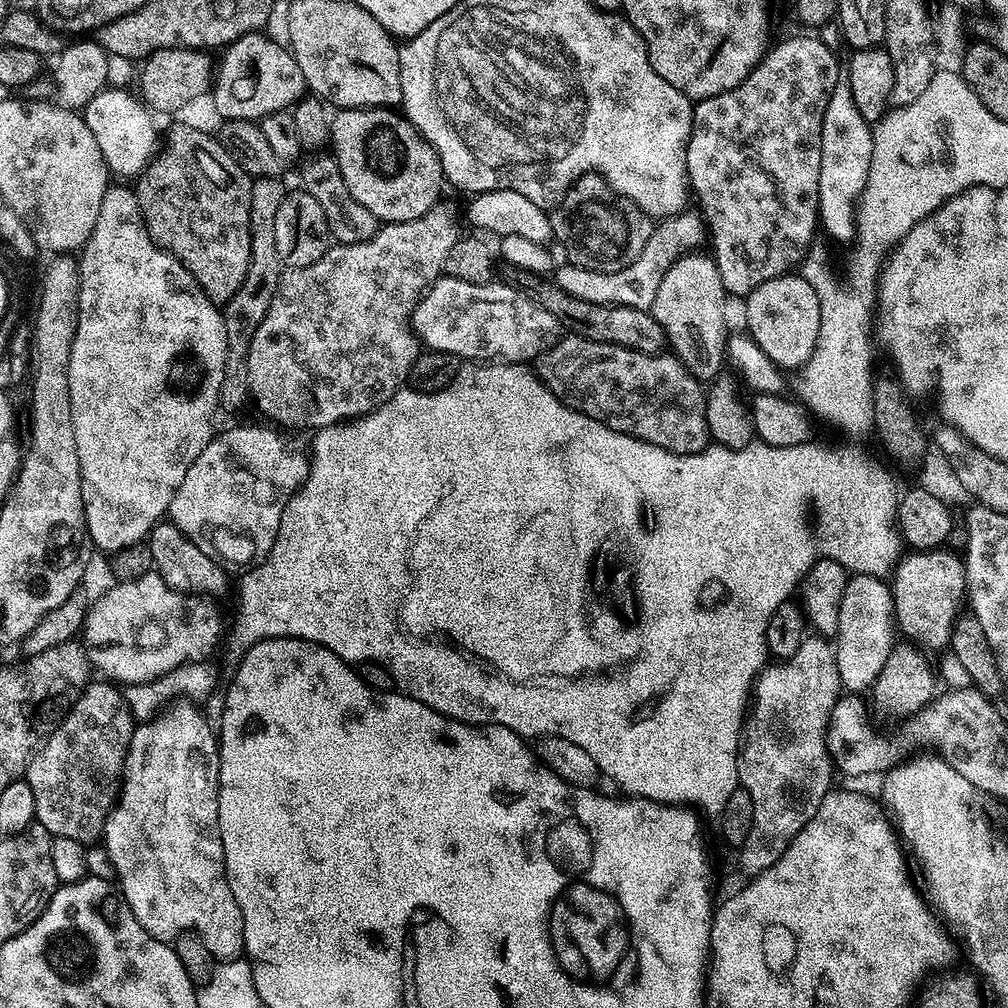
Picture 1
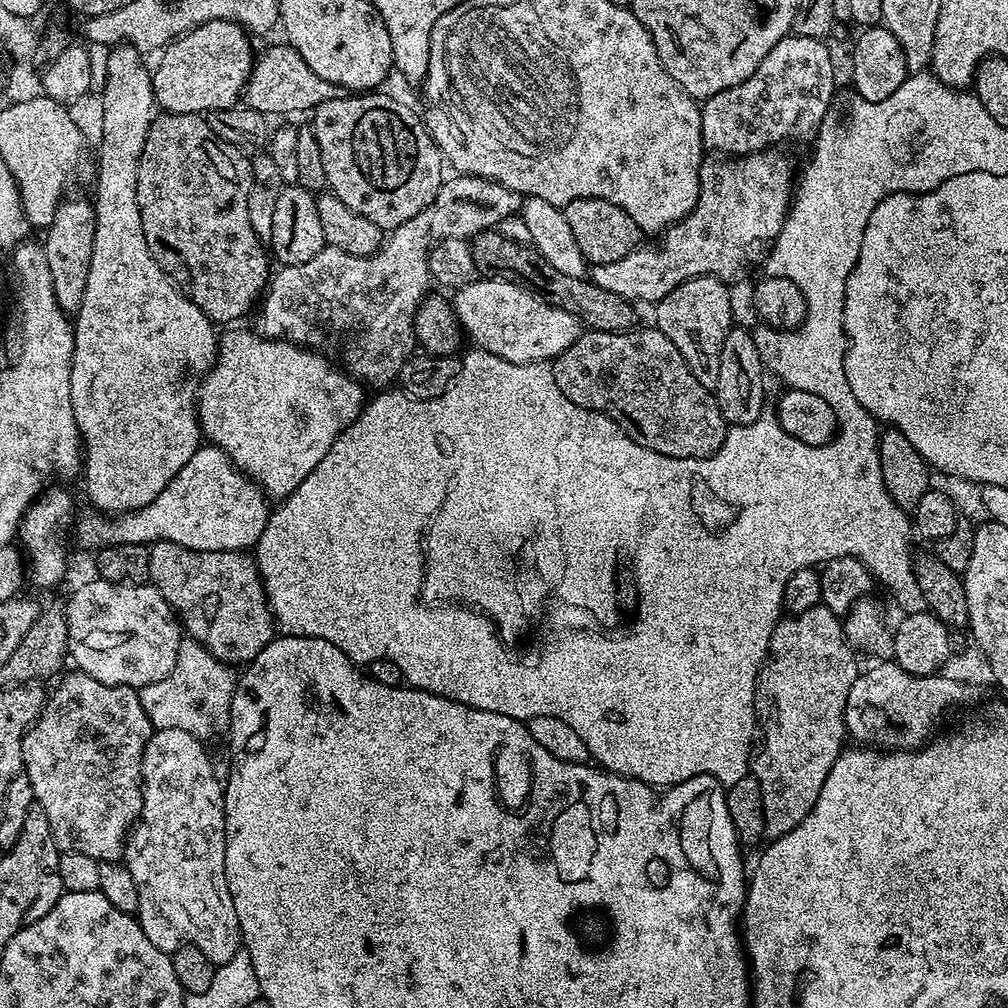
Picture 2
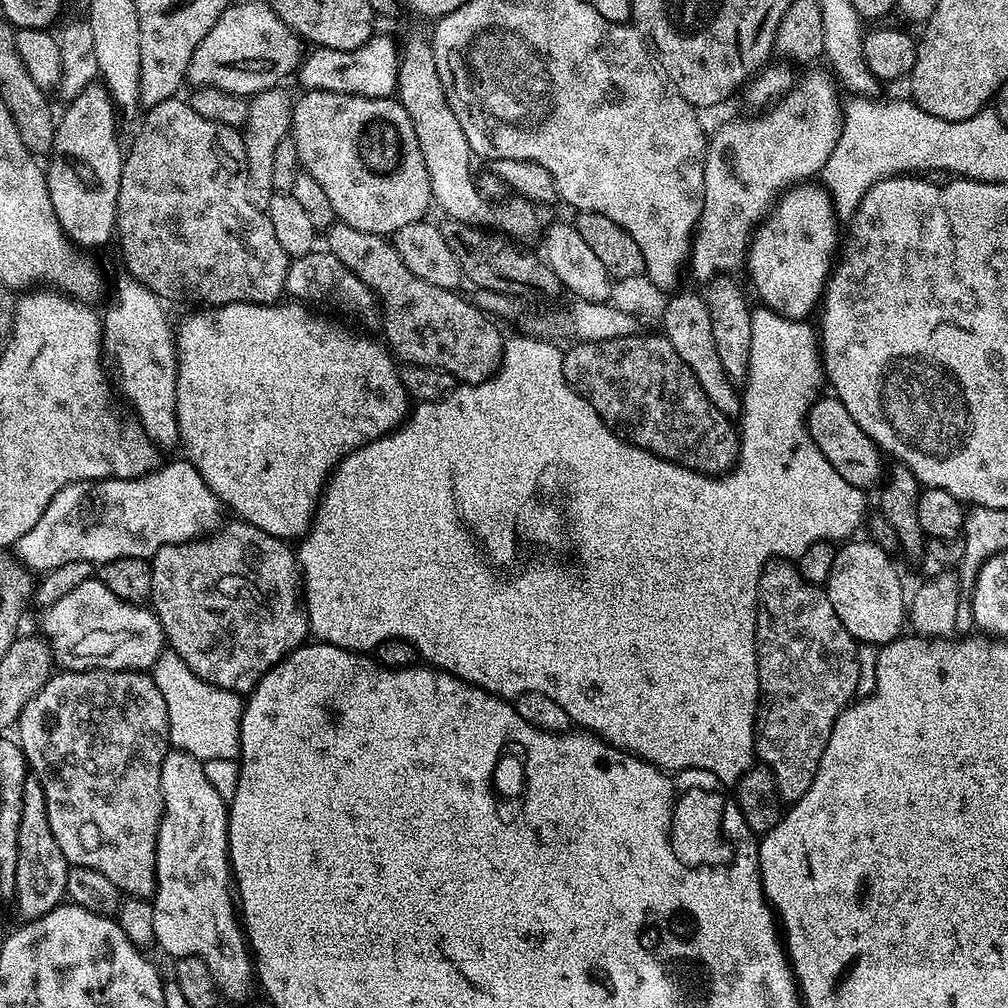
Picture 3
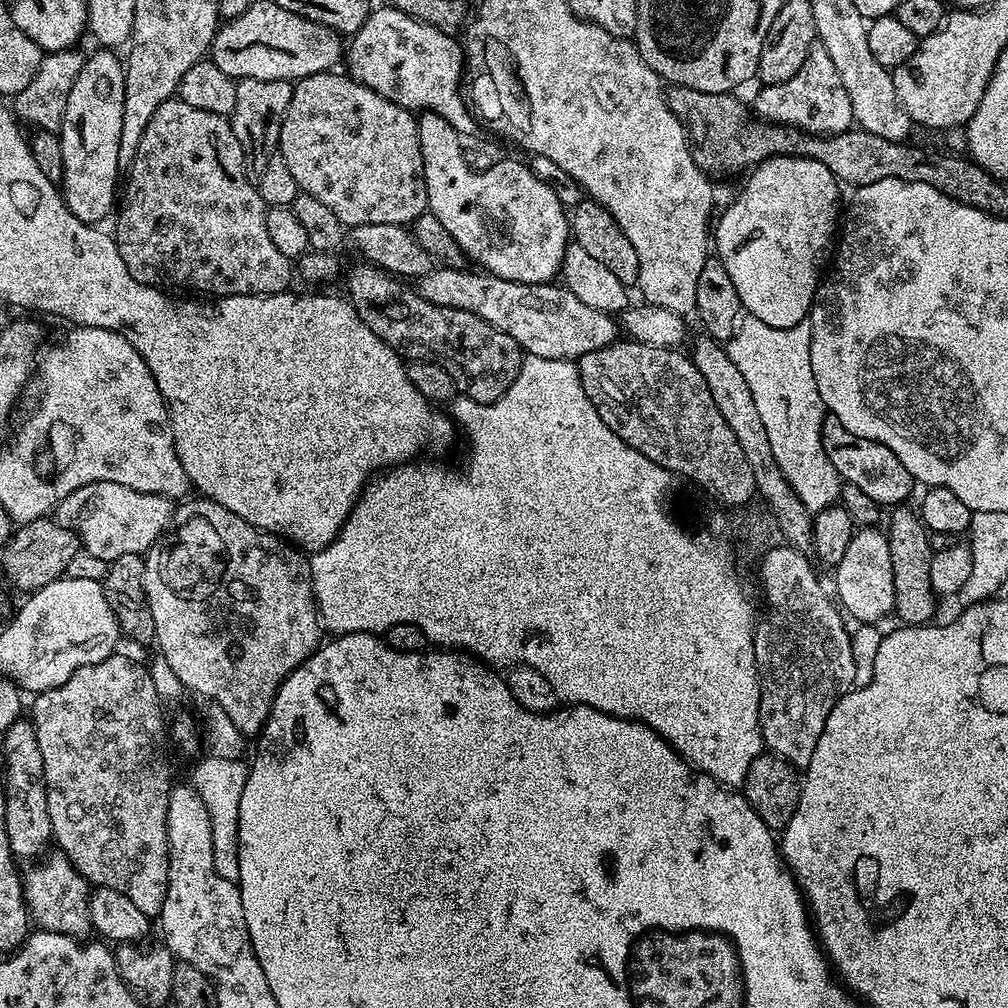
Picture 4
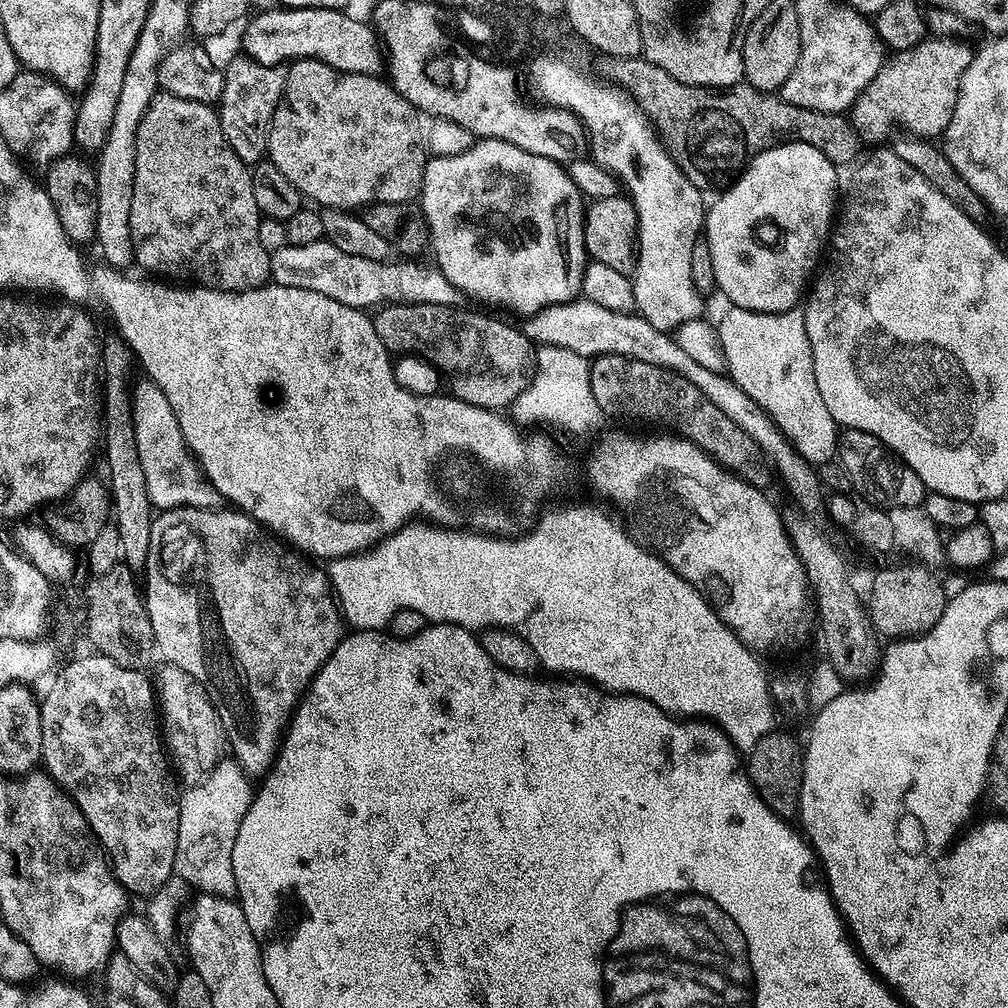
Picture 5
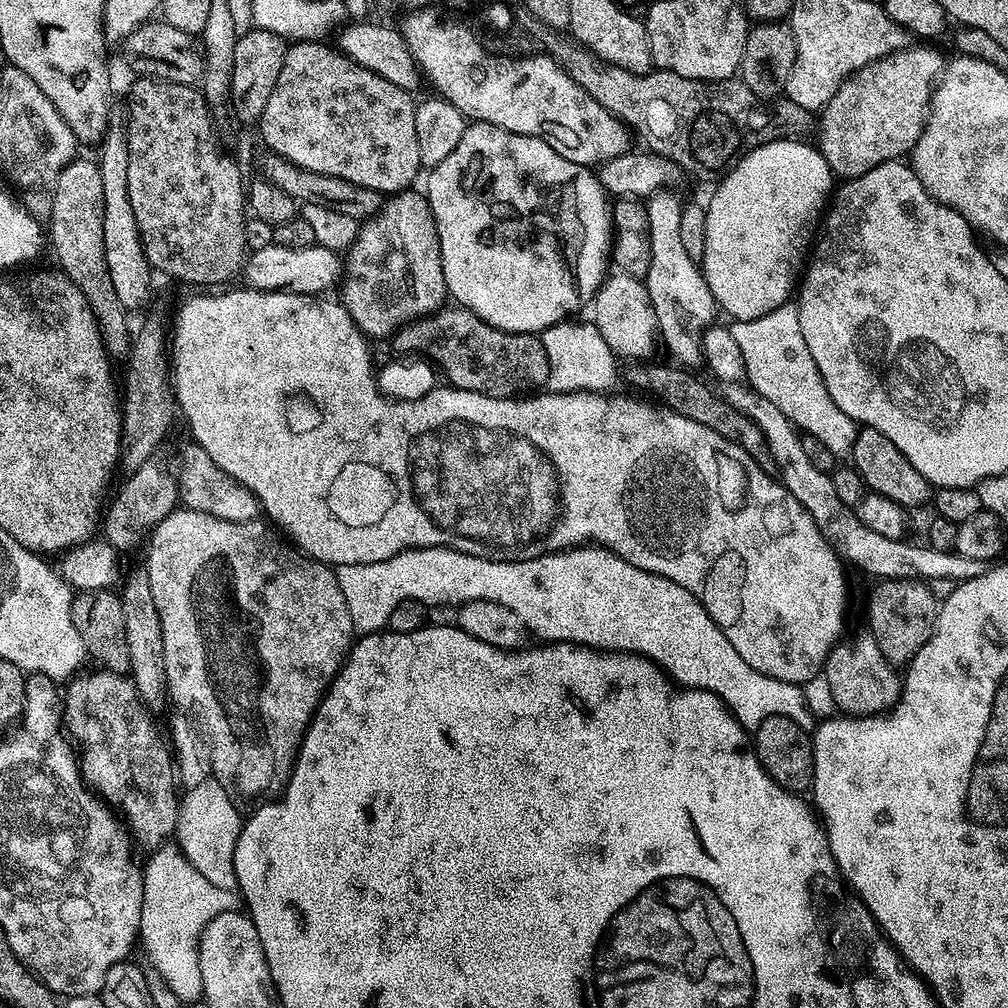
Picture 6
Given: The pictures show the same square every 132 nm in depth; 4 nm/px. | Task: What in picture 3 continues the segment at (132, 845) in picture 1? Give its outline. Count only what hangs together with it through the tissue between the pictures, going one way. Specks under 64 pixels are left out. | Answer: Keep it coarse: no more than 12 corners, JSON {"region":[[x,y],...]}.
{"region":[[169,751],[156,944],[202,958],[227,999],[254,964],[228,859],[229,805]]}

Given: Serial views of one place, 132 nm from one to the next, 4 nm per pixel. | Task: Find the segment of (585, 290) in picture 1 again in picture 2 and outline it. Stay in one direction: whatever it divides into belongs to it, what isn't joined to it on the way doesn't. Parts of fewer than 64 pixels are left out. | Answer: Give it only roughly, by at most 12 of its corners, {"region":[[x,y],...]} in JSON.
{"region":[[780,150],[705,159],[694,210],[592,283],[655,306],[761,263],[794,199]]}

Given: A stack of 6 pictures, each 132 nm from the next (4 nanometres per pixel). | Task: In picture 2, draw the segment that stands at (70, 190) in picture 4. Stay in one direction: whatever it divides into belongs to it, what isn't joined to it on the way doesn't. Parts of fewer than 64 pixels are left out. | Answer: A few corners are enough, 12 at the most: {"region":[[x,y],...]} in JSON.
{"region":[[93,201],[56,207],[42,247],[54,298],[79,312],[94,250]]}

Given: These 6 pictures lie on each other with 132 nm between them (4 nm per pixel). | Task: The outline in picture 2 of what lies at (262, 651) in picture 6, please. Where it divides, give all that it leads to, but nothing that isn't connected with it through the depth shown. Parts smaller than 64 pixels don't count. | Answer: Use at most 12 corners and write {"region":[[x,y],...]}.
{"region":[[160,540],[152,587],[229,666],[277,635],[248,552]]}

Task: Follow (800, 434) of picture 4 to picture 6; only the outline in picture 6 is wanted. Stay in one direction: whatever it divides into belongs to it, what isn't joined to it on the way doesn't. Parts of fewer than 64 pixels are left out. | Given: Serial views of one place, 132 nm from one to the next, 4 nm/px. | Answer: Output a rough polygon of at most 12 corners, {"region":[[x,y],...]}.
{"region":[[795,303],[735,321],[744,375],[804,436],[847,457]]}

